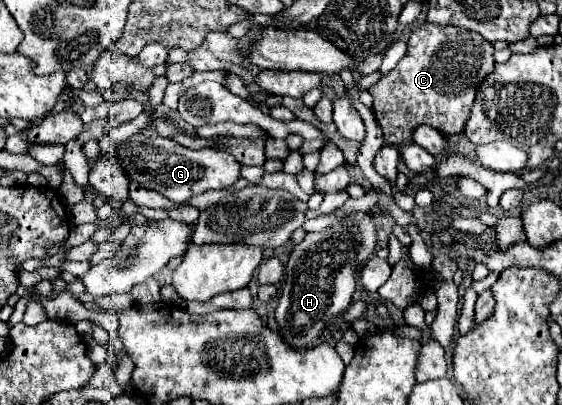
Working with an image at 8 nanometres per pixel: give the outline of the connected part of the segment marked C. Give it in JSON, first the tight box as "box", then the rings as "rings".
{"box":[369,24,493,146],"rings":[[[423,24],[411,32],[407,48],[407,54],[399,60],[399,64],[369,88],[369,94],[373,96],[373,112],[383,128],[383,140],[391,146],[407,144],[409,132],[413,132],[417,124],[429,124],[445,134],[461,134],[465,130],[465,120],[475,100],[479,82],[493,72],[493,46],[483,36],[477,36],[477,32],[461,30],[459,36],[459,28]]]}

